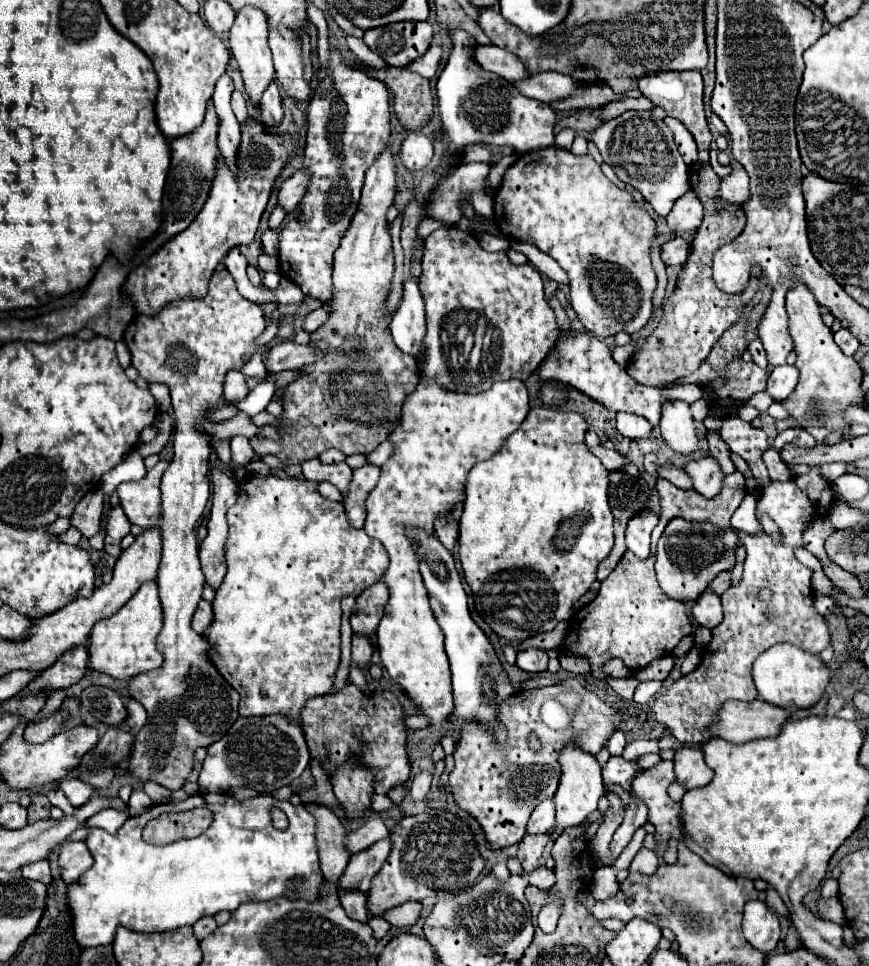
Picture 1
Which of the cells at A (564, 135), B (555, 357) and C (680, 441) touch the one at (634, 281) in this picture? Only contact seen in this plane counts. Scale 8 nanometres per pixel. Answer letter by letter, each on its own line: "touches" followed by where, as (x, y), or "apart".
A: touches (562, 147)
B: touches (595, 335)
C: apart

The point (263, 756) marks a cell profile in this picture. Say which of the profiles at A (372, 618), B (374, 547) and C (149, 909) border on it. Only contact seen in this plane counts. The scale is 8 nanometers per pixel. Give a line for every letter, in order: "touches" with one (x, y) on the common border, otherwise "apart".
A: apart
B: touches (270, 715)
C: touches (213, 792)

